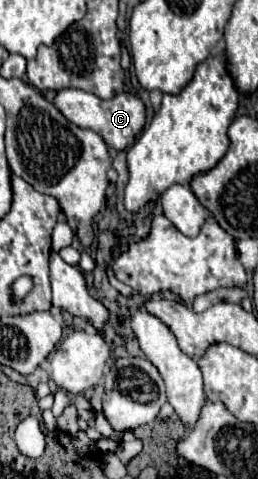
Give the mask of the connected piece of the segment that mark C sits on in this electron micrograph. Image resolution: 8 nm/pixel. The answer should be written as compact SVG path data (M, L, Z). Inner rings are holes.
M65 89L65 91L59 91L53 99L55 107L75 125L83 127L83 129L91 129L95 133L99 133L105 143L117 151L123 151L129 141L135 139L135 135L143 129L145 125L145 105L139 97L131 95L131 93L119 93L117 97L105 101L105 99L99 99L95 97L93 93L87 93L87 91L81 91L81 89Z

